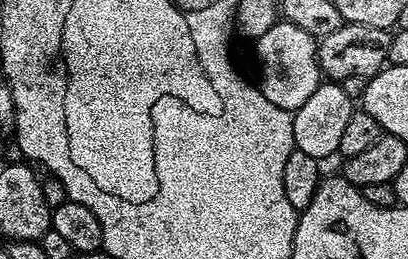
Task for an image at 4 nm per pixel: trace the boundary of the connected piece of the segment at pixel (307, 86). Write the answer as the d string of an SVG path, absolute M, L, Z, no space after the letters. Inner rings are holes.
M277 21L262 37L254 40L256 47L256 63L260 66L258 86L270 105L278 105L278 109L286 109L295 113L318 89L322 82L320 58L316 55L318 40L306 29L298 29L298 25L290 25Z

